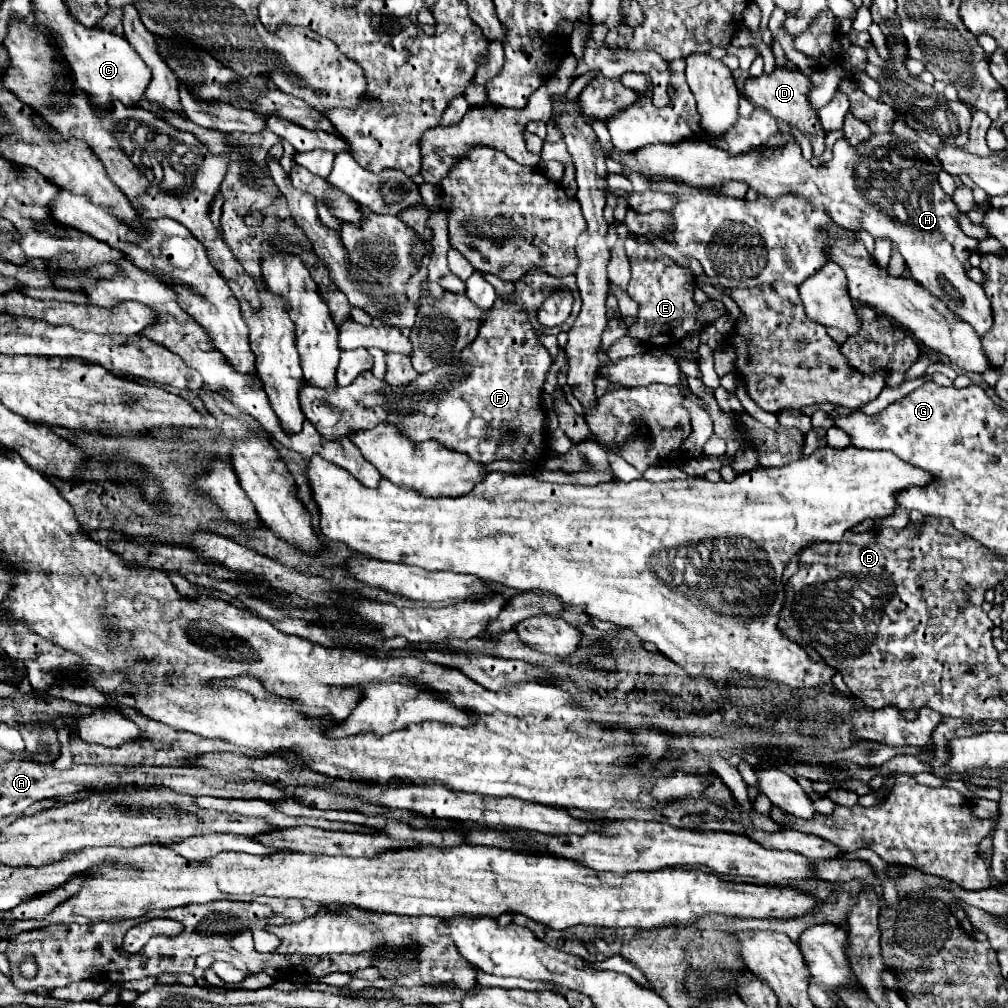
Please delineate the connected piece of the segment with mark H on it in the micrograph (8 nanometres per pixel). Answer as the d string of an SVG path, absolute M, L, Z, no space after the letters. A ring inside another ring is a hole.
M872 133L860 145L850 145L844 137L834 143L834 157L822 165L812 167L810 161L802 157L798 143L788 143L778 149L754 149L748 157L728 157L722 149L712 149L712 145L704 145L698 141L682 141L680 145L650 145L650 149L640 149L640 153L620 153L618 149L610 151L610 157L624 163L638 173L668 173L670 177L684 181L686 185L696 187L710 187L710 185L724 185L732 179L744 179L752 189L766 197L778 197L780 193L804 193L804 197L812 197L816 205L824 205L836 221L836 225L848 225L852 231L866 229L874 239L888 237L892 247L902 253L906 259L906 267L912 273L912 279L926 287L934 297L942 299L948 309L962 321L966 321L978 337L986 335L992 329L992 309L988 305L988 297L984 297L984 289L970 281L964 269L964 261L968 261L970 253L976 251L978 241L964 235L956 223L956 215L960 213L958 207L952 203L950 195L938 183L938 167L926 159L924 155L902 155L896 151L898 137L894 133Z

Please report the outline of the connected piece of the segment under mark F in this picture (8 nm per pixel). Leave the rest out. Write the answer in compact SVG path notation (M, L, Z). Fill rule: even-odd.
M540 267L530 269L514 283L514 293L510 299L496 299L492 313L480 327L476 341L464 347L452 363L434 367L424 375L418 375L408 385L388 385L386 381L376 379L370 371L356 377L352 385L340 387L336 393L304 383L300 407L306 419L312 421L318 433L328 441L338 441L380 423L388 423L398 427L398 431L414 443L436 439L448 449L472 453L472 457L482 463L492 463L496 459L538 463L548 453L544 441L546 411L540 397L542 381L552 365L552 357L542 347L538 337L546 333L558 335L560 331L568 331L572 327L582 305L576 289L576 277L566 277L566 285L574 295L574 309L564 325L544 329L536 323L534 315L550 291L562 283L562 279L548 275ZM516 373L526 373L526 385ZM524 391L526 401L522 401Z

